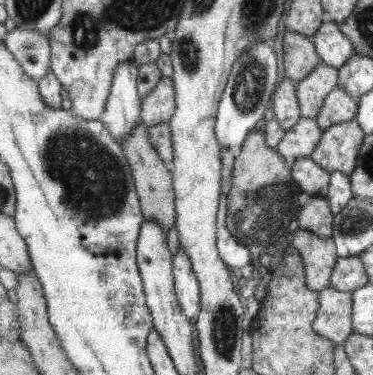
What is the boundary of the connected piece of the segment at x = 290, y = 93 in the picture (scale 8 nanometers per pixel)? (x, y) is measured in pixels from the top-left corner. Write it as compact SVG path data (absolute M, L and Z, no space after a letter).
M288 77L282 80L274 93L274 106L271 117L276 118L276 122L284 128L290 130L301 119L299 102L297 99L295 83Z

